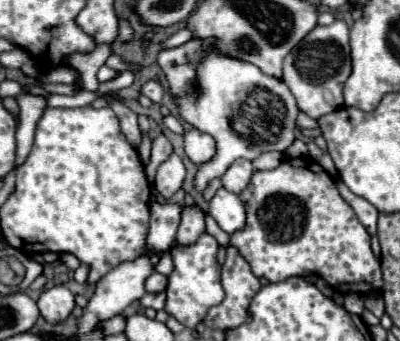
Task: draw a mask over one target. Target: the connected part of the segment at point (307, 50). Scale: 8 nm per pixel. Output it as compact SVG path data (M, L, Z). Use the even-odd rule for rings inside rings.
M334 21L332 25L316 25L284 59L282 81L288 85L300 111L312 119L320 119L344 105L342 85L352 73L350 63L350 43L348 43L348 25L344 21Z

